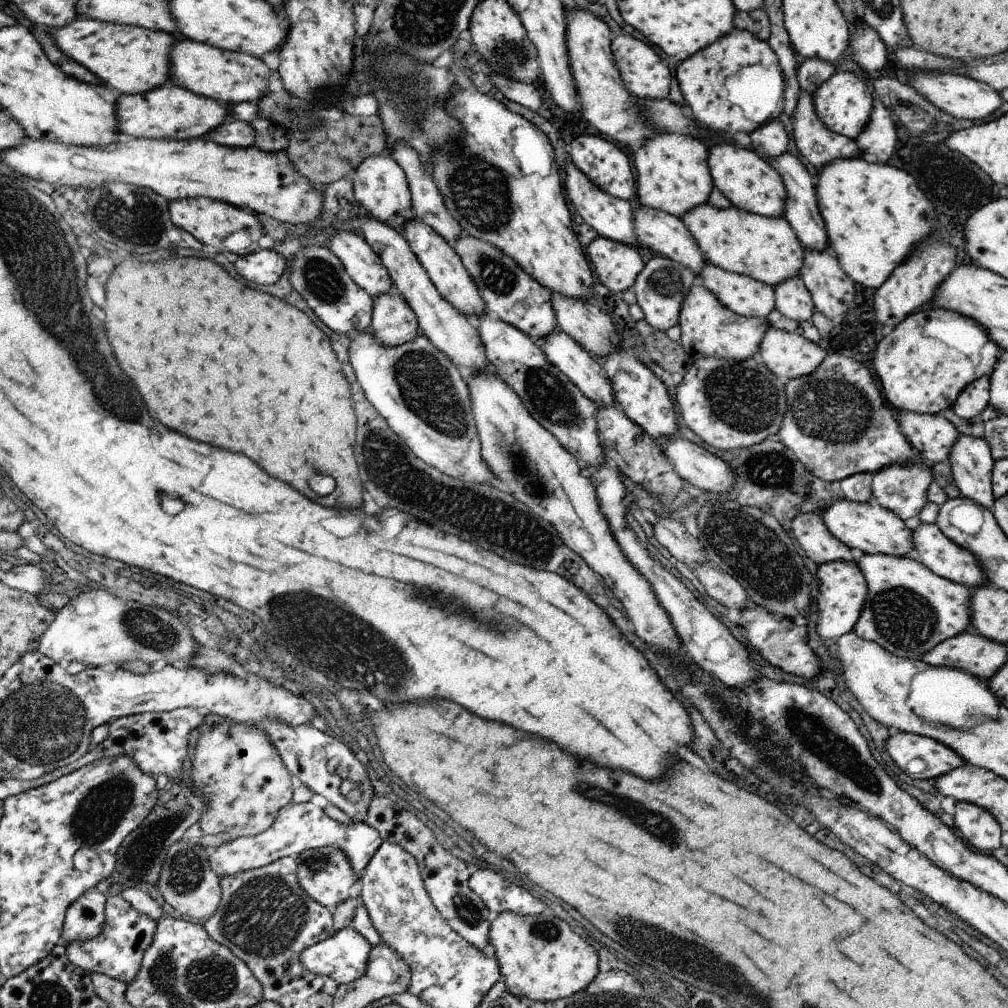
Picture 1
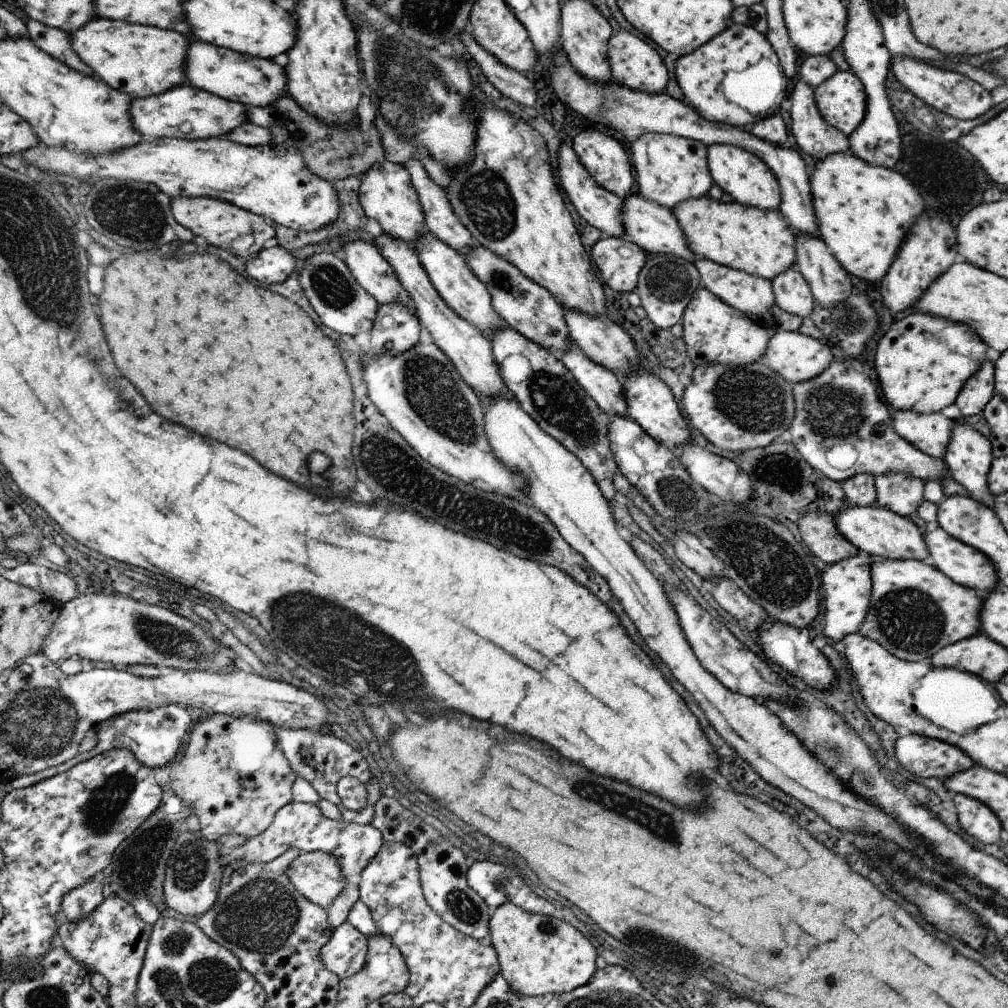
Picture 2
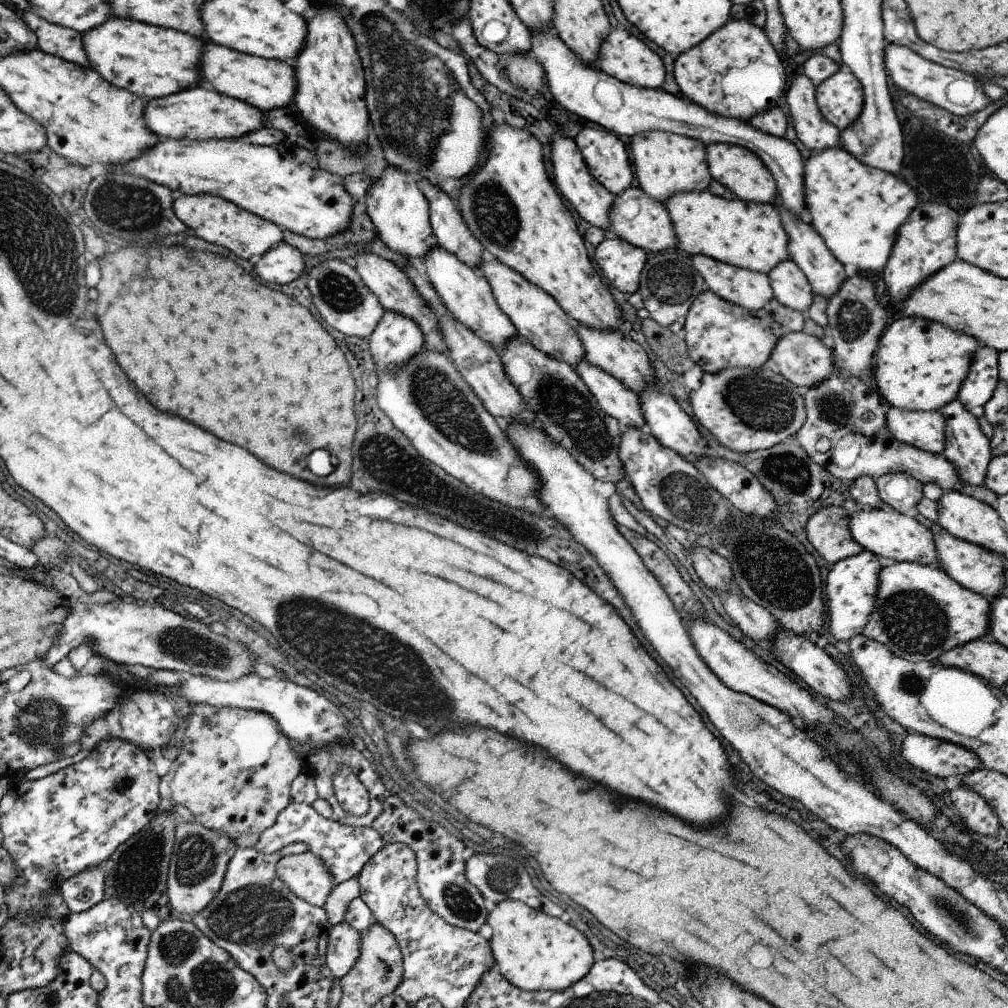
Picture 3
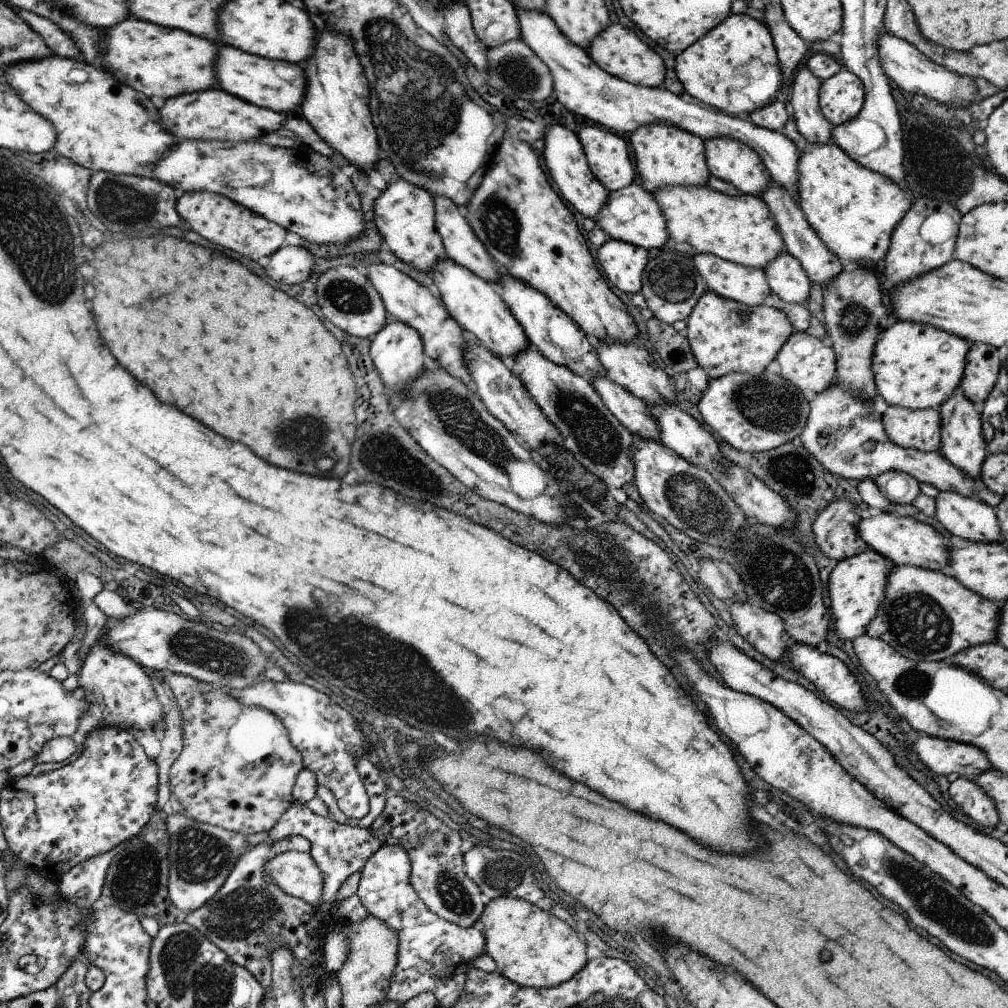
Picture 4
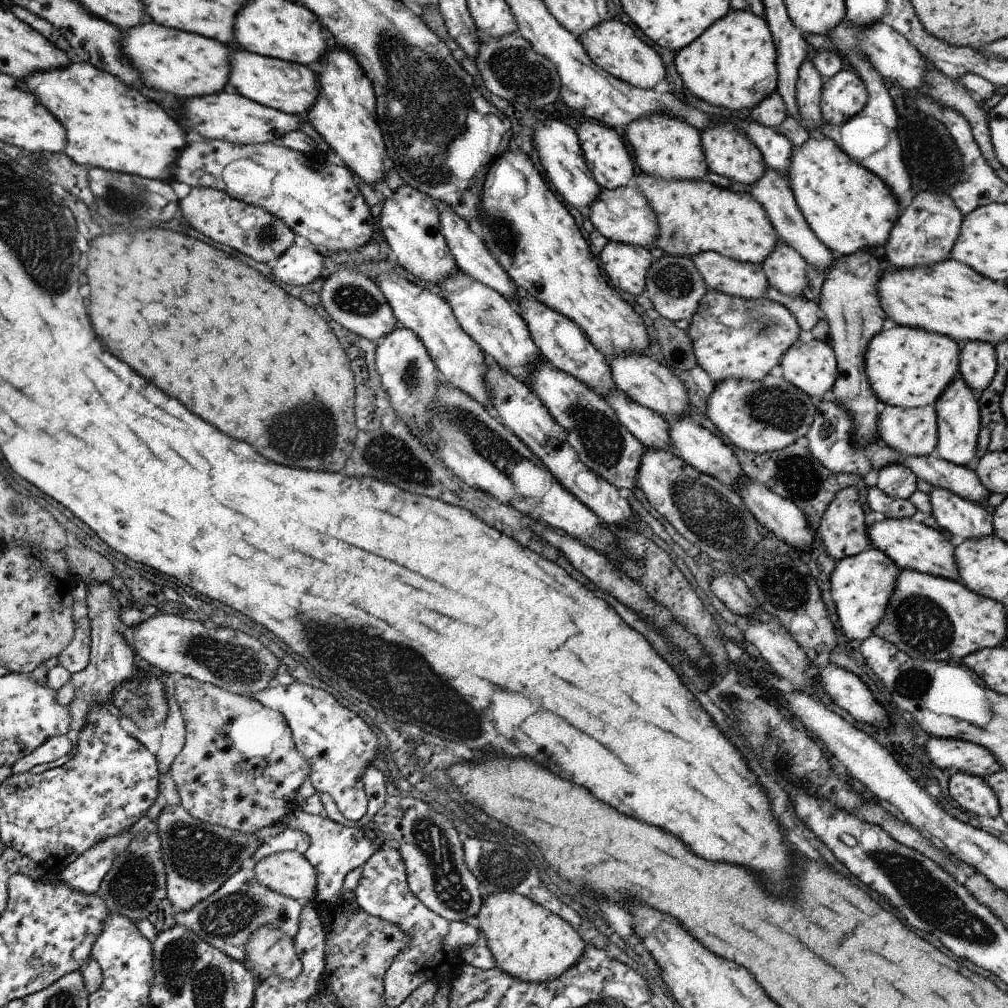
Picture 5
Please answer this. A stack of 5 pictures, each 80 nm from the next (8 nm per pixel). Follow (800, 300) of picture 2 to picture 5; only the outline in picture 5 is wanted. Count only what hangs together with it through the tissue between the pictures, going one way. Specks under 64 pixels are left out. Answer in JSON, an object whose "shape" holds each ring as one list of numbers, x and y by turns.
{"shape":[[781,240,761,264,769,286,784,296,807,296,809,266,804,258]]}

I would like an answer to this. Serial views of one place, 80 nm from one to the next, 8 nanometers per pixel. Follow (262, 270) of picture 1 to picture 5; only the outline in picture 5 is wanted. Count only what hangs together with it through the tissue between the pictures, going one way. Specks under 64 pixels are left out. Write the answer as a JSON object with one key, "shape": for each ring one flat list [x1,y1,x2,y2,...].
{"shape":[[312,244,304,248,292,245,281,254,277,262,278,264,272,270,276,280,294,284,294,286,313,283,322,274,322,268,324,268,324,258,320,256,320,252,312,248]]}

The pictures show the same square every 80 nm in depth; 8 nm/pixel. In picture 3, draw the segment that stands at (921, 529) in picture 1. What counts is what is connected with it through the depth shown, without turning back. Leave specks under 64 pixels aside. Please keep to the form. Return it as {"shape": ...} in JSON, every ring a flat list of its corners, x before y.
{"shape":[[943,530,942,534,935,534,934,544,936,544,936,552,938,552,939,568,958,582,959,586,990,600,1007,592,1004,582,1004,558,1000,554,994,554,982,546,955,538,946,533,946,530]]}

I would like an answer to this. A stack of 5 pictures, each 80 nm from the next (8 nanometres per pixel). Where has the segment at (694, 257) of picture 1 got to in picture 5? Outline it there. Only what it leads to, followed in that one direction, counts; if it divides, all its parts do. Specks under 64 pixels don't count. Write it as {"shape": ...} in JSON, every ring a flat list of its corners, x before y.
{"shape":[[620,187,601,189,598,196,589,204,584,212,585,219,592,222,596,231,609,241,627,245,648,246,655,241,658,232,657,218,649,202,638,189]]}

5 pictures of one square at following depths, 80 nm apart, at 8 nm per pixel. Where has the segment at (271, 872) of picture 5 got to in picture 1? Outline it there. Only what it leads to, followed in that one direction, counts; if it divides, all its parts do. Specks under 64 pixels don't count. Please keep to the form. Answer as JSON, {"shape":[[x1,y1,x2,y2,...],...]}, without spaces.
{"shape":[[326,846,318,849,308,849,304,853,300,853,296,857,298,865,298,883,306,890,306,894,310,898,314,898,316,902,321,903,322,906,329,908,329,911,336,912,336,906,346,902,350,896,350,888,356,883,357,874,352,868,352,862,348,862,348,854,344,850,338,850,336,846]]}

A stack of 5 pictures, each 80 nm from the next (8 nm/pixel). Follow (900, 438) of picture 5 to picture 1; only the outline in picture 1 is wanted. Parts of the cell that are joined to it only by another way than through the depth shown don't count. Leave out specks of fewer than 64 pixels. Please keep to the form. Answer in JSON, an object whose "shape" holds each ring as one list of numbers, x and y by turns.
{"shape":[[906,412,896,416,900,432,928,464,947,462,960,433,940,414]]}

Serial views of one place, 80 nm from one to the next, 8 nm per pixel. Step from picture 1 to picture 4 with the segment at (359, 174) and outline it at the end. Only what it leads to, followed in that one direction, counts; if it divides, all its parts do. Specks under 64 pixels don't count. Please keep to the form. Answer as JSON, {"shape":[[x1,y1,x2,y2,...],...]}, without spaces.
{"shape":[[400,176,388,184,386,190,374,202,374,220,385,248,392,251,402,262,406,262,422,272,429,274,436,262,447,258,442,238,435,228,434,202,425,189,412,184]]}

